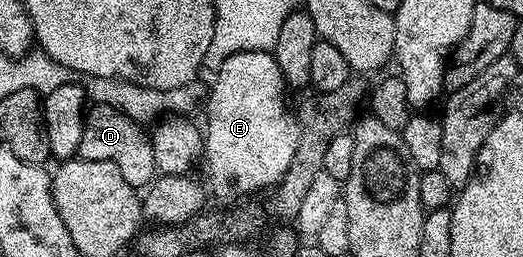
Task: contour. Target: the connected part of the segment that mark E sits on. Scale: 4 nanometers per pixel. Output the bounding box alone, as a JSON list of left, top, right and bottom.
[204,51,298,201]

